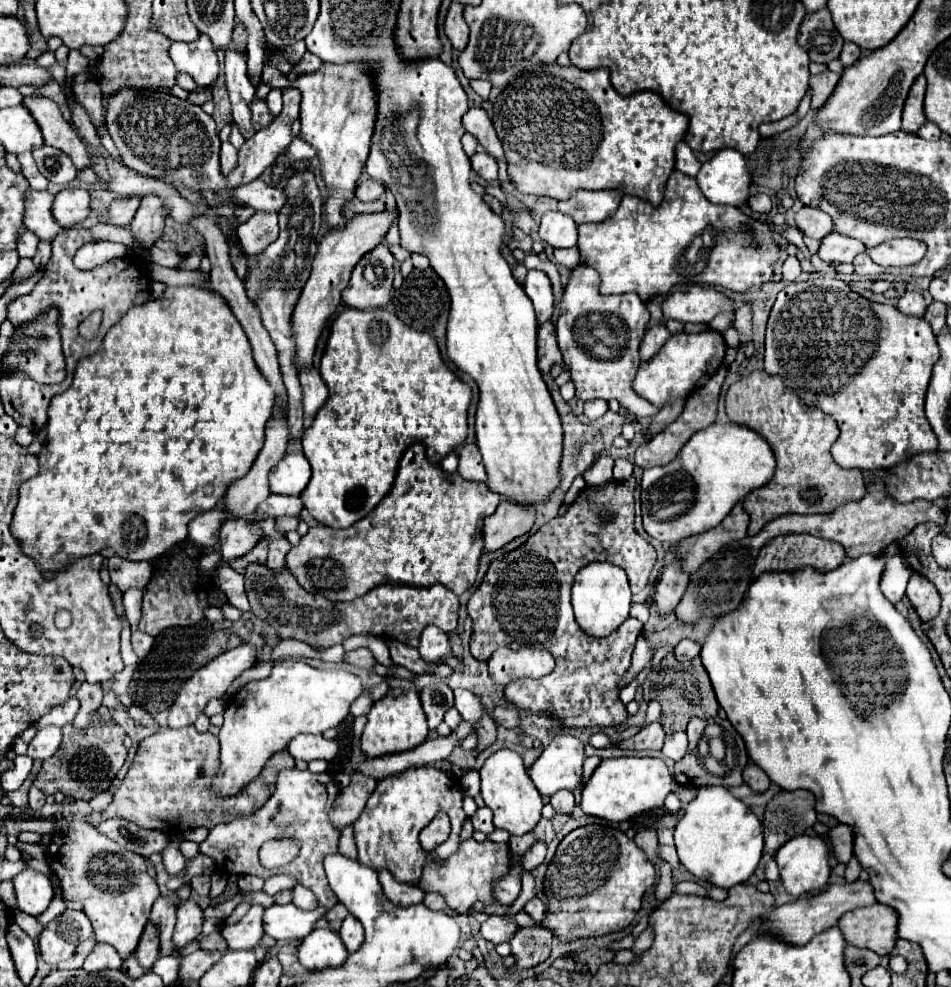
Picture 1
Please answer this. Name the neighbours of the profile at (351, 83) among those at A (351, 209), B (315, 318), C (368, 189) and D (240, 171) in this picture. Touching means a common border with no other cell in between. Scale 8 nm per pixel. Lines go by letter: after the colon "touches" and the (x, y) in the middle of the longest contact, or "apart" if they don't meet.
A: touches (342, 205)
B: touches (338, 227)
C: touches (356, 186)
D: touches (300, 97)

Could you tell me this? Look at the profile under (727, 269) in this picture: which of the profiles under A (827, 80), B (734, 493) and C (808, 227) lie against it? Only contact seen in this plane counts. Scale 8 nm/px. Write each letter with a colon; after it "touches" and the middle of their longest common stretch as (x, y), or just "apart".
A: apart
B: apart
C: apart

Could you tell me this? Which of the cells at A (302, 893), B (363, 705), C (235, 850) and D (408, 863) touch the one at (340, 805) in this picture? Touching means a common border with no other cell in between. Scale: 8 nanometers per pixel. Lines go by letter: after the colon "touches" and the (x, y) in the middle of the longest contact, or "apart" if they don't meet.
A: apart
B: apart
C: touches (329, 812)
D: touches (365, 804)

